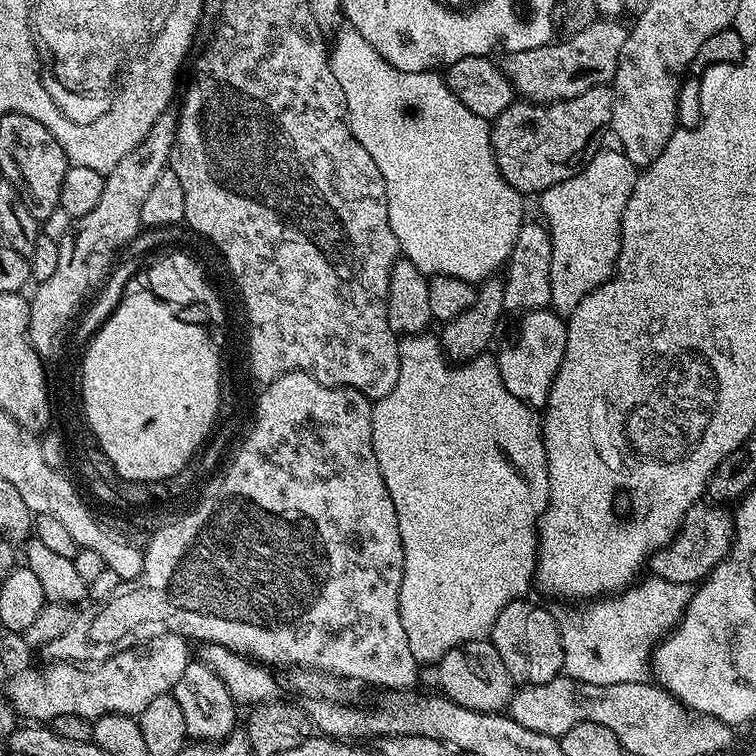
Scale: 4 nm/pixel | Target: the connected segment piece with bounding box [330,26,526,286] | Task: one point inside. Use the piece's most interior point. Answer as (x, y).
(453, 214)

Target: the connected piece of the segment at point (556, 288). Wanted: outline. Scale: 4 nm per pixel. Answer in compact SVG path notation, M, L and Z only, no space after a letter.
M619 150L613 152L597 151L596 155L570 178L550 186L539 193L540 212L543 223L549 232L552 243L550 258L550 300L551 307L560 314L571 314L578 302L586 298L586 294L605 284L616 271L616 259L620 253L620 223L626 210L626 202L630 198L633 186L636 185L638 169L625 158Z

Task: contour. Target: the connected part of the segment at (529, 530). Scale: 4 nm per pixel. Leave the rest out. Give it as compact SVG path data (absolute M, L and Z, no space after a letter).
M405 335L399 341L398 382L394 382L390 394L372 404L372 445L378 458L378 466L382 470L382 478L386 482L386 490L390 490L390 498L394 502L404 551L404 573L400 587L402 630L406 630L410 654L414 654L417 662L438 662L460 644L485 639L491 633L494 618L498 618L500 611L512 600L519 600L525 595L528 583L533 583L536 574L536 541L540 518L548 509L548 459L544 449L542 424L537 413L518 398L514 398L510 390L506 390L499 363L493 357L491 360L491 355L481 354L453 366L445 356L439 339L430 335Z

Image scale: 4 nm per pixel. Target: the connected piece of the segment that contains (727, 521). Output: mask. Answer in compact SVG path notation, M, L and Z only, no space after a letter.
M701 502L691 508L684 515L679 530L672 541L657 552L651 553L651 575L666 582L682 583L689 586L703 581L712 569L720 565L720 561L732 549L734 539L734 516L724 506L713 506L708 502Z

